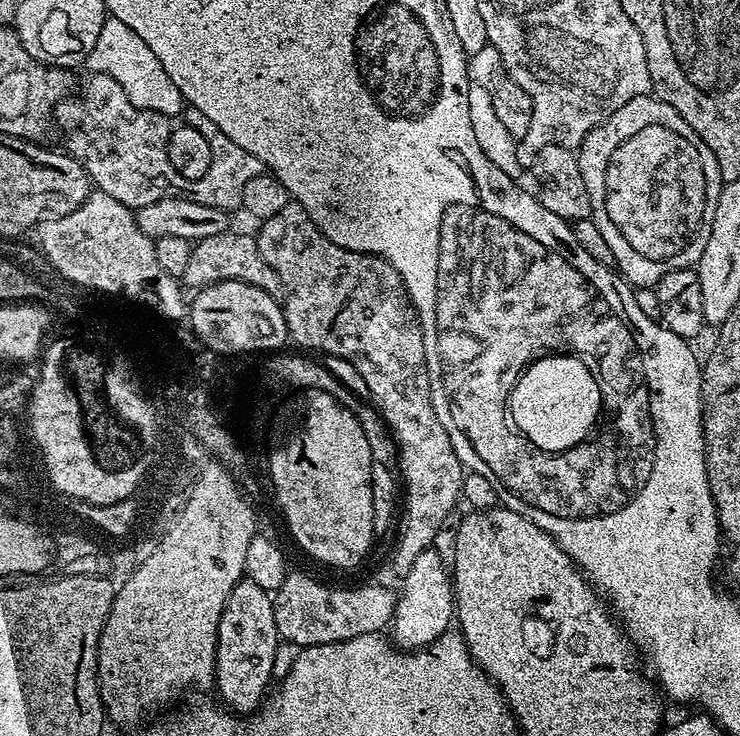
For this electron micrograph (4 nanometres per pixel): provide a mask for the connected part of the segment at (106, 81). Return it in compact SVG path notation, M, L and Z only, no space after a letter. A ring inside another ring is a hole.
M91 73L90 78L85 79L82 91L67 100L61 100L54 109L54 124L57 129L64 131L64 144L68 155L73 156L88 172L93 185L99 191L110 194L110 198L118 198L127 208L133 210L142 206L150 206L150 202L158 202L158 198L170 198L181 196L192 200L192 180L182 178L174 166L170 166L170 154L168 153L168 139L174 127L169 117L142 110L126 98L126 90L110 78L110 74ZM92 80L100 80L100 100L92 100L96 92L92 92Z

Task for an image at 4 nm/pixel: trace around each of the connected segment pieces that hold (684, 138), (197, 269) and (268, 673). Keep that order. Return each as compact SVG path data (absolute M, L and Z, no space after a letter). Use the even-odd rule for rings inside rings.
M652 94L639 96L626 102L626 106L614 110L614 114L610 114L610 118L606 118L597 128L586 134L586 138L580 143L578 149L578 159L582 170L582 179L586 182L586 194L590 194L590 206L592 207L590 218L598 226L602 238L606 238L606 246L610 246L610 251L616 259L615 267L627 283L633 286L655 286L666 274L679 268L693 267L699 262L702 258L702 250L706 250L706 238L710 238L710 226L714 222L714 210L718 206L722 181L718 162L714 158L710 146L706 146L706 142L702 142L702 138L698 138L698 134L694 134L694 130L690 130L690 122L686 122L686 118L682 118L682 114L678 114L678 110L674 110L674 106L656 99ZM688 176L700 176L700 182L690 182Z
M235 230L210 234L210 238L195 241L190 254L190 263L186 266L186 274L182 280L189 289L192 287L192 290L199 290L207 284L217 284L223 280L241 280L258 286L275 297L279 297L284 292L284 284L278 278L278 274L266 262L266 258L262 258L256 245L255 235L247 236L246 233Z
M247 578L240 580L231 591L222 618L219 619L219 642L216 644L216 675L214 678L216 690L219 690L235 713L252 714L263 705L267 697L266 690L273 679L274 656L279 639L271 593L258 586L253 580Z

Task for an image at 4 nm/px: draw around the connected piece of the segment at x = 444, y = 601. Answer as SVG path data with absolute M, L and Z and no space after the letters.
M435 547L427 548L414 566L403 573L404 589L400 588L396 612L390 625L390 636L401 649L423 650L432 644L443 632L449 631L454 620L454 585L449 565L436 553Z

